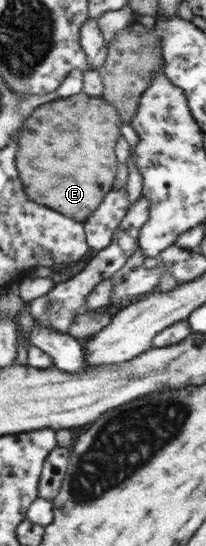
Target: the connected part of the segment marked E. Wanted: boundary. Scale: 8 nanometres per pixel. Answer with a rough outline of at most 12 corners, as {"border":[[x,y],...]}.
{"border":[[124,29],[104,96],[41,105],[16,162],[28,197],[85,223],[117,183],[117,144],[161,36]]}

